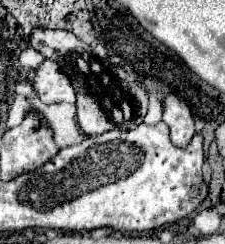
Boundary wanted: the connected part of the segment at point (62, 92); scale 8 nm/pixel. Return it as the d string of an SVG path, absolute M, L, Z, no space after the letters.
M43 61L31 79L31 87L35 89L41 103L75 103L75 91L65 73L61 73L55 61Z

